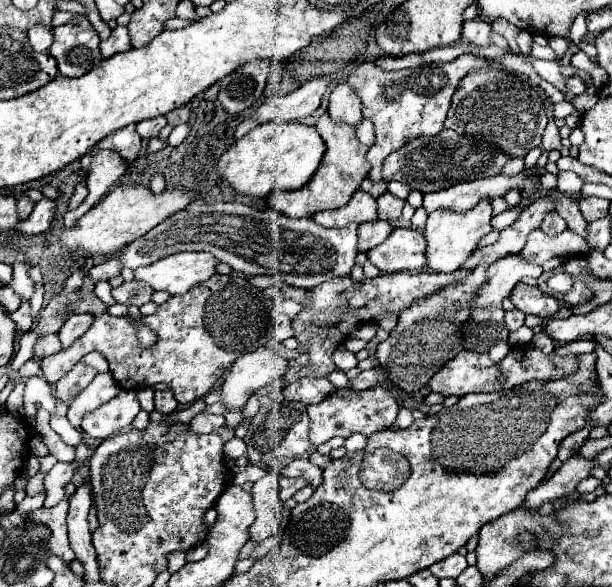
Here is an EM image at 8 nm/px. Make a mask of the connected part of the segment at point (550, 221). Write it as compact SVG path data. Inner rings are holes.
M549 213L549 215L545 215L545 219L541 223L541 229L547 235L559 235L559 233L563 233L567 229L567 223L557 213Z

